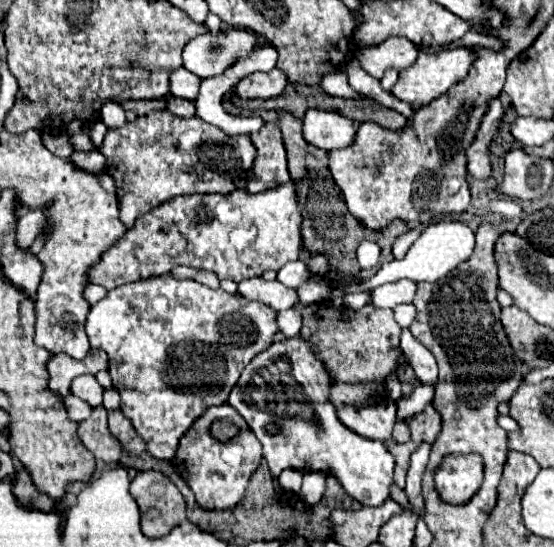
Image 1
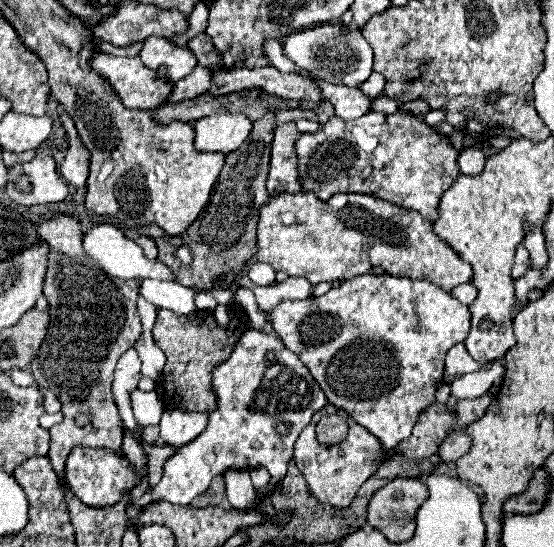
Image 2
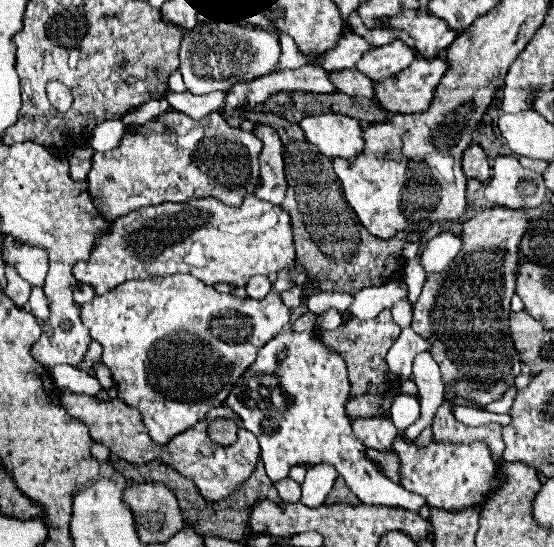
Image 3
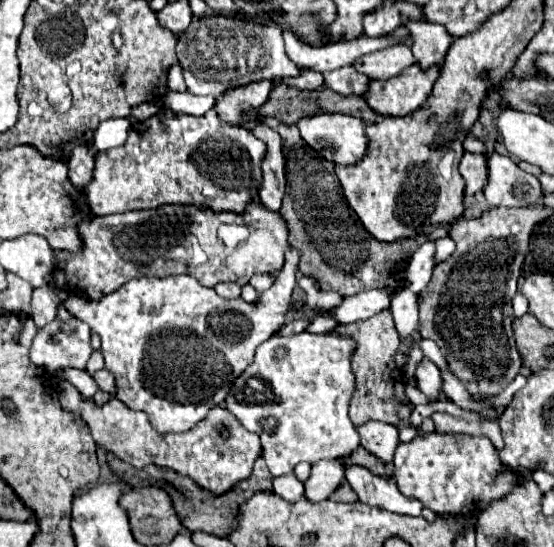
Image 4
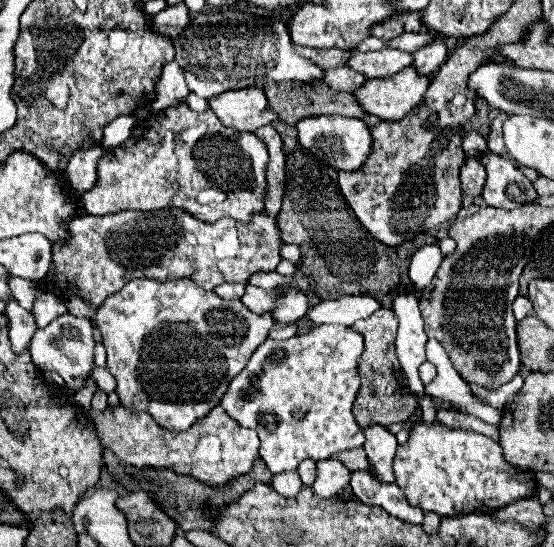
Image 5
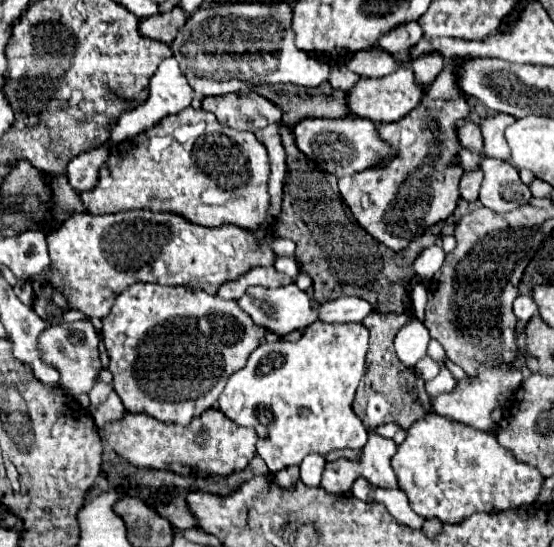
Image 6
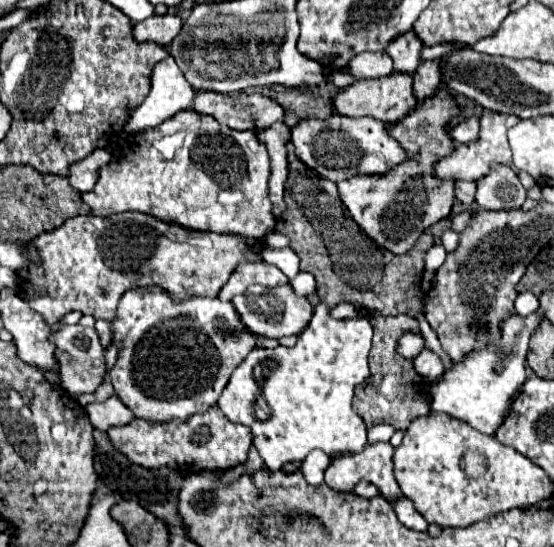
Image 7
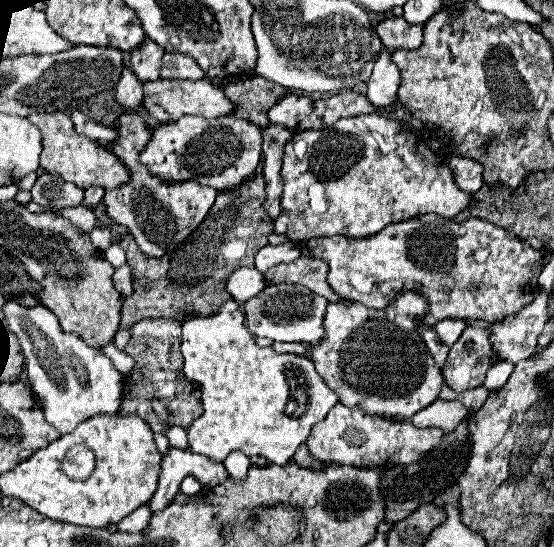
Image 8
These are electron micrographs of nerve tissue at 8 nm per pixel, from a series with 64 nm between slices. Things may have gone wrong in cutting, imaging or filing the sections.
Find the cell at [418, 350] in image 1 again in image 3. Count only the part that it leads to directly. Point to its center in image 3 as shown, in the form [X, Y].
[427, 374]

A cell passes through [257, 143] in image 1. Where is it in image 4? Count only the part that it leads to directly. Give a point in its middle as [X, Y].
[272, 191]

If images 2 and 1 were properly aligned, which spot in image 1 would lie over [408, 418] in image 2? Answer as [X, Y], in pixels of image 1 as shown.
[145, 418]

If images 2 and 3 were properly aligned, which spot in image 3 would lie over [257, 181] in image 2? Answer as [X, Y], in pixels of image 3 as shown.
[296, 181]

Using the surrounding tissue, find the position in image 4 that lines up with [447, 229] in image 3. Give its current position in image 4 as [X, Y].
[447, 229]

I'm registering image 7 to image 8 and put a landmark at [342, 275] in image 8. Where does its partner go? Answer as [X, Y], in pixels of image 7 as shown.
[211, 275]

